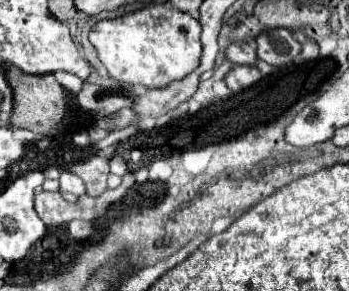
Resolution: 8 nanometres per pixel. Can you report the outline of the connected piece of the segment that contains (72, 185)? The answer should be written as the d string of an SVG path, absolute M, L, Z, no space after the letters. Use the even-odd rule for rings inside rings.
M62 171L60 173L60 189L62 191L68 191L68 193L74 193L74 195L84 195L84 183L80 177L68 173L68 171Z

